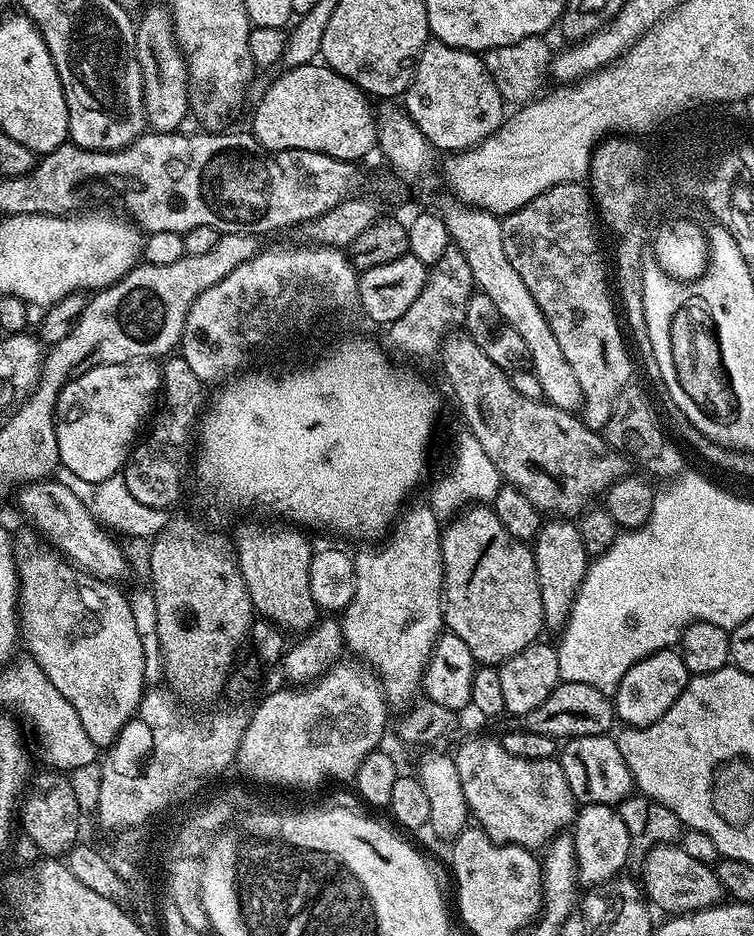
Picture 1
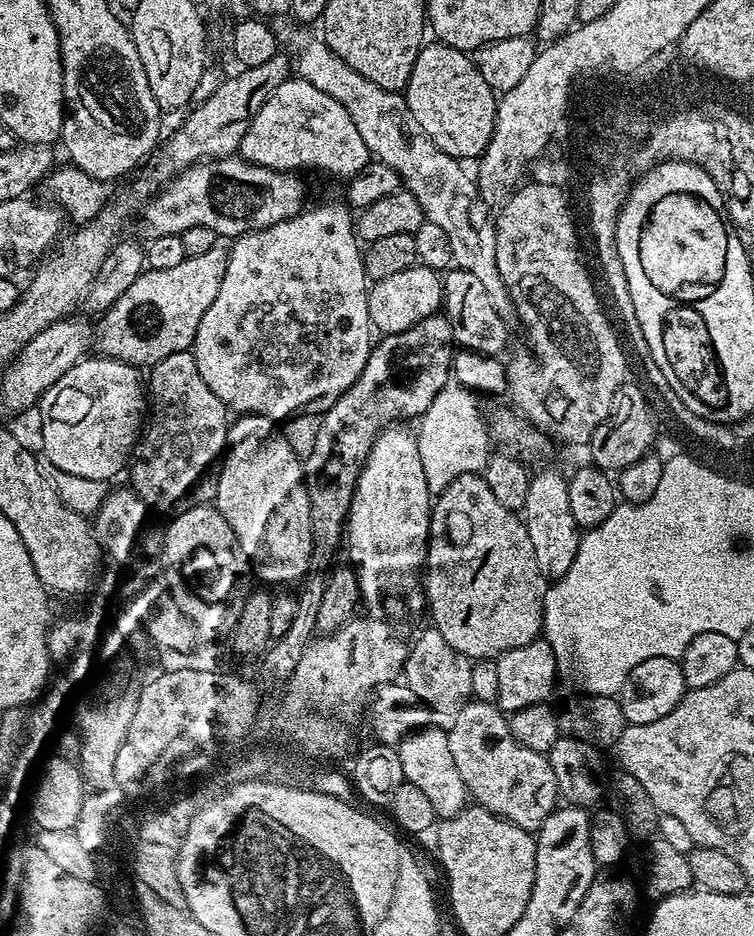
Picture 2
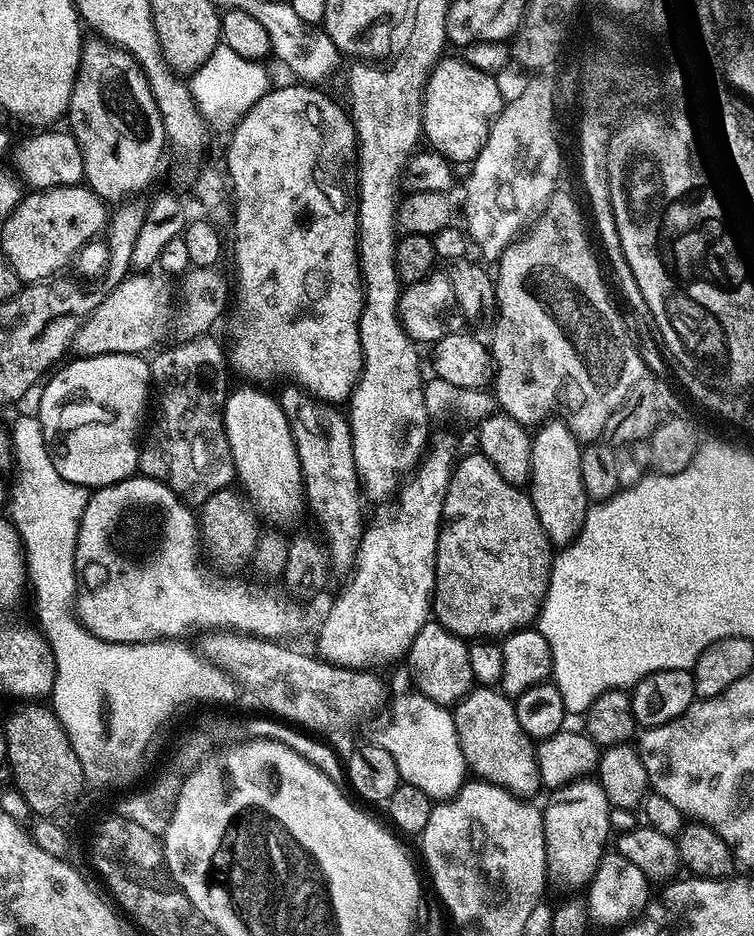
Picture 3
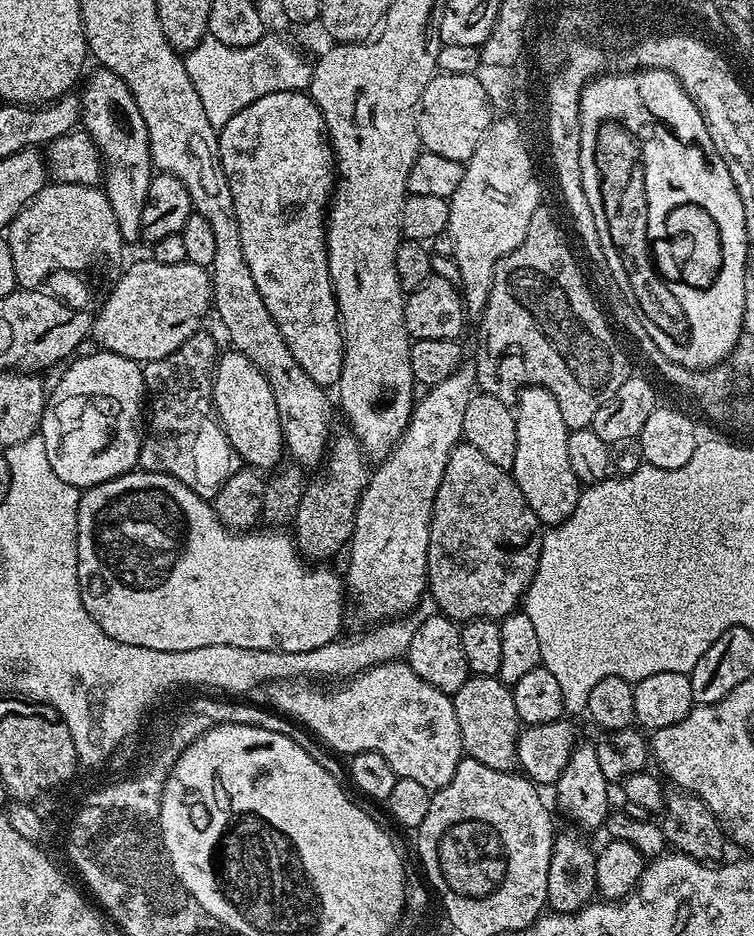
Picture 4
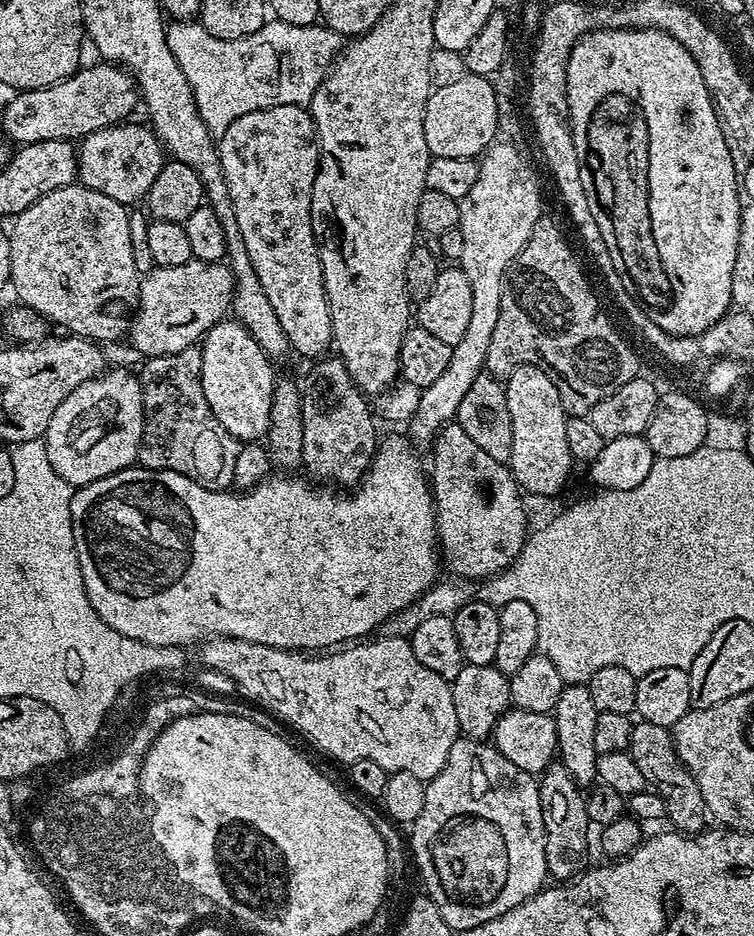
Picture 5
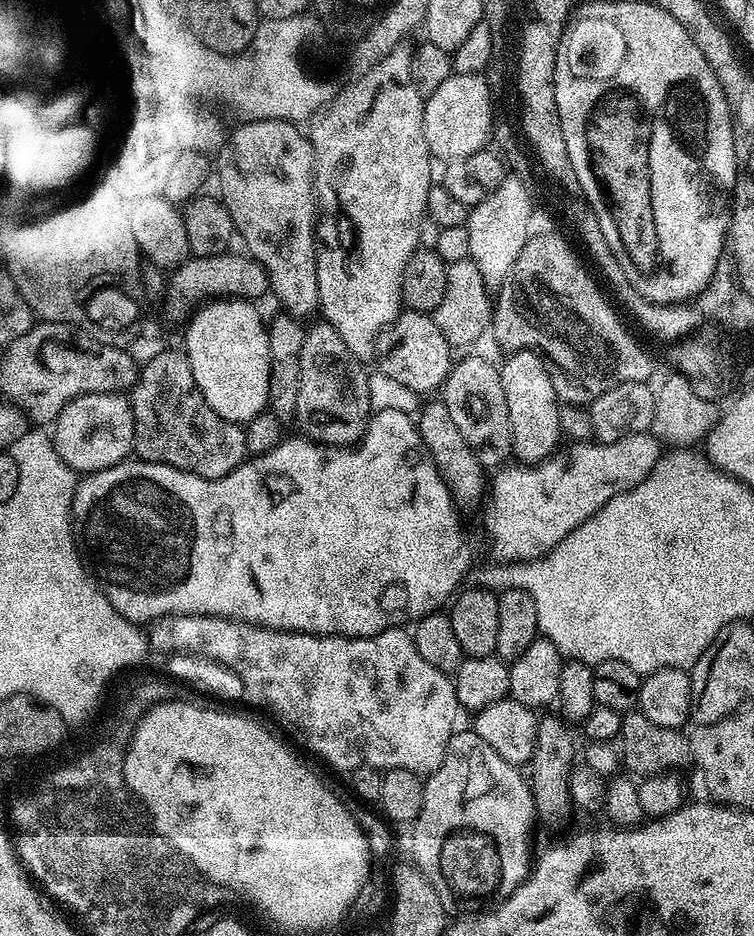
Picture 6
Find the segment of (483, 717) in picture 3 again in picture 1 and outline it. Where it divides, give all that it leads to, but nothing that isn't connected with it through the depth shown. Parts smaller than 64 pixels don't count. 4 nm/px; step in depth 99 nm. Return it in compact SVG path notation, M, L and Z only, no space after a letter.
M495 735L472 736L469 740L462 741L460 749L454 752L454 759L471 819L497 844L517 844L529 850L540 850L575 821L578 805L570 790L570 782L566 782L566 774L562 774L559 759L514 758L514 754L509 754L501 746Z

